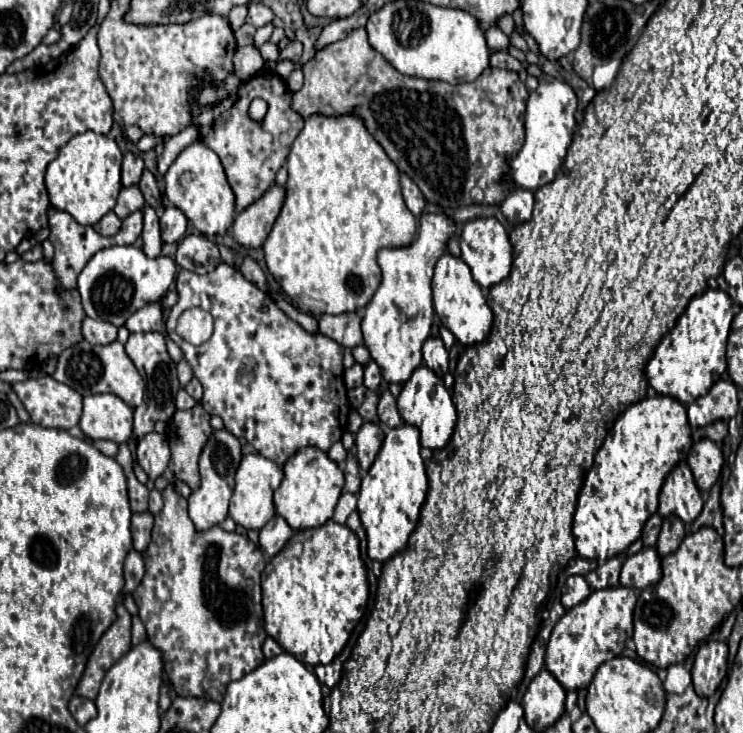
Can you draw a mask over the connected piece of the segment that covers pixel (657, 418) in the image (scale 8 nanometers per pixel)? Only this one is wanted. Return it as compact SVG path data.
M658 395L658 397L642 399L634 403L632 407L624 409L620 413L620 419L616 419L614 427L608 431L602 447L598 449L594 457L594 465L590 473L586 475L584 485L578 493L578 505L576 505L574 527L572 527L578 555L584 559L606 561L626 551L640 537L648 517L658 511L658 495L660 495L664 477L674 465L678 465L686 457L690 447L692 447L690 425L688 425L686 409L680 401Z

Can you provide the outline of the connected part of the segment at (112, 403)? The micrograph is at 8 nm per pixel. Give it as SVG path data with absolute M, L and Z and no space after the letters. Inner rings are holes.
M102 393L84 397L80 429L88 439L126 443L132 437L132 409L116 395Z

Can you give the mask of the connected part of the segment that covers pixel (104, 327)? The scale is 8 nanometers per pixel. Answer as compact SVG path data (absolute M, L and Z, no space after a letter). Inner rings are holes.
M86 317L84 323L82 323L82 333L84 333L84 339L92 345L96 345L96 343L106 345L106 343L116 341L118 327L112 325L112 323L100 323L100 321Z

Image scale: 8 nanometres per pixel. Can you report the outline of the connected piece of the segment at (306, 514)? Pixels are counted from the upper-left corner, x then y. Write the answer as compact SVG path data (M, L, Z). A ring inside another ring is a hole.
M306 447L300 453L292 455L284 465L284 479L280 487L274 491L276 513L288 519L288 525L294 531L322 527L332 519L338 497L342 495L344 475L340 467L328 459L328 455L316 447Z

